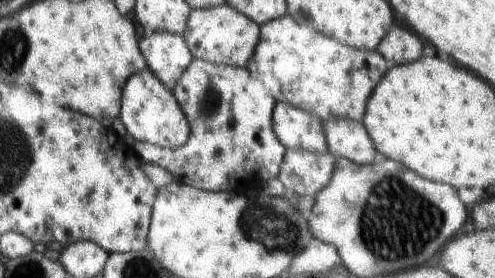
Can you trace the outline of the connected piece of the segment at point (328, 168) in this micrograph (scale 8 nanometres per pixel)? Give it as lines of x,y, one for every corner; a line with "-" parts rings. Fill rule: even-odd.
289,149
280,164
278,179
292,196
315,196
327,186
334,173
336,157
331,153

